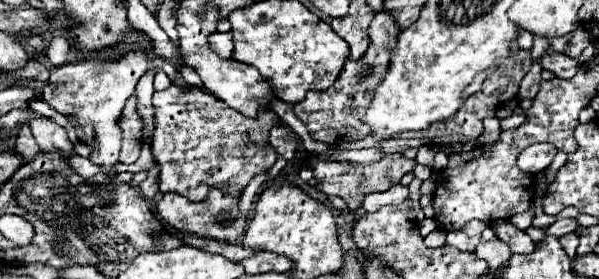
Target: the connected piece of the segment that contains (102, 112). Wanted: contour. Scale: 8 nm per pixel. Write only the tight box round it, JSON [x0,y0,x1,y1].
[43,49,147,177]

